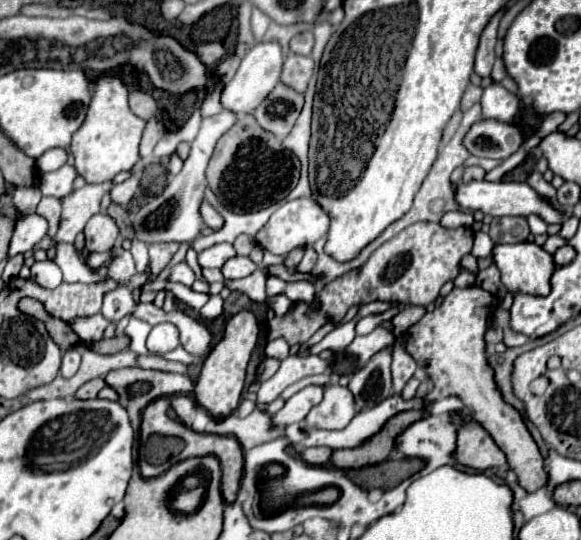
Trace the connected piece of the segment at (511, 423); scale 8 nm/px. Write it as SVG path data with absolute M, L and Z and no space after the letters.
M479 286L471 288L453 288L439 306L407 328L405 332L405 350L413 356L413 360L425 370L429 380L433 382L435 390L425 396L425 402L443 398L443 396L457 396L471 412L473 420L477 420L495 440L495 444L507 454L509 468L517 474L519 484L533 492L545 486L545 468L543 456L531 438L521 414L509 406L493 380L493 370L485 356L485 330L489 326L491 304L495 298Z

